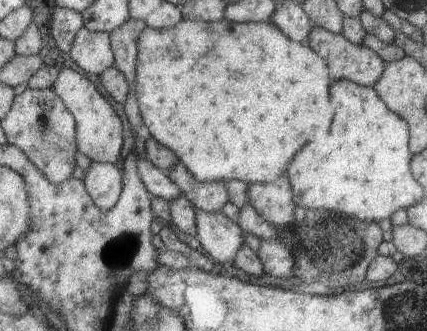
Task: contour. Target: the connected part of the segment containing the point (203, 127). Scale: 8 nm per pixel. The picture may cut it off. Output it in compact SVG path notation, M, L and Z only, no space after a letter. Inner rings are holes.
M183 18L178 25L170 29L152 29L146 27L138 39L138 55L136 65L136 100L140 105L142 122L148 128L150 135L158 143L168 147L179 163L188 169L198 182L232 181L241 180L248 184L268 183L282 175L290 163L290 159L300 151L308 141L318 125L304 125L304 111L306 105L316 107L328 103L328 89L332 85L332 79L326 71L326 61L322 63L322 56L318 57L310 46L292 43L282 31L270 22L262 23L230 23L226 19L206 23L206 21L194 21Z

